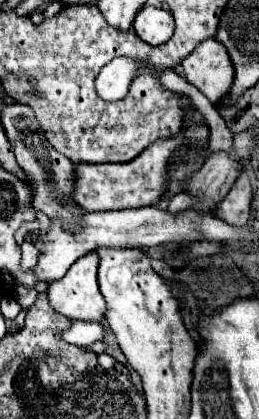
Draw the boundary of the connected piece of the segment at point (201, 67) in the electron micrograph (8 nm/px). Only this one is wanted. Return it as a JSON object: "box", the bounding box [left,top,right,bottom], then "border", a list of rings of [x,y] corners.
{"box":[183,39,233,103],"border":[[[205,39],[183,59],[185,79],[197,87],[211,103],[225,97],[233,83],[233,65],[221,43]]]}

